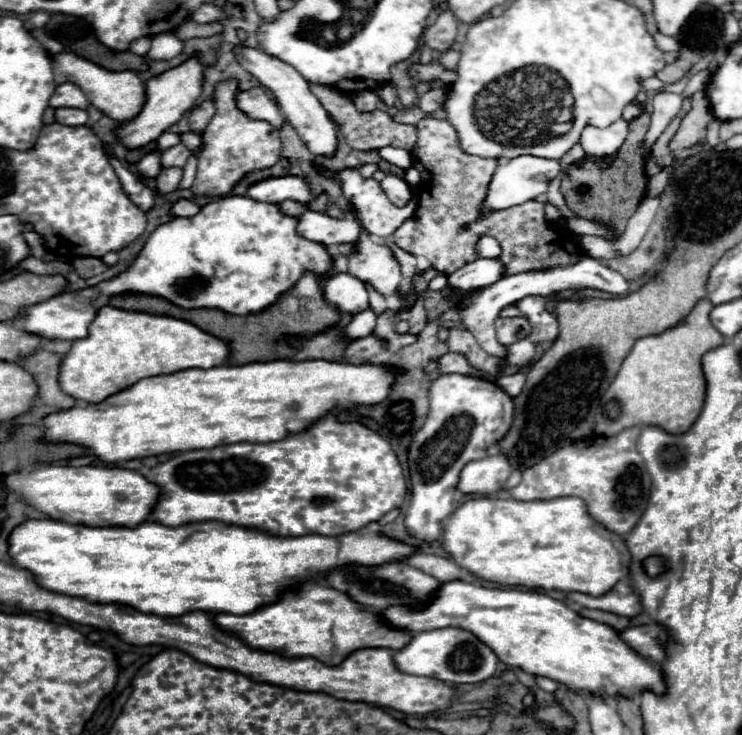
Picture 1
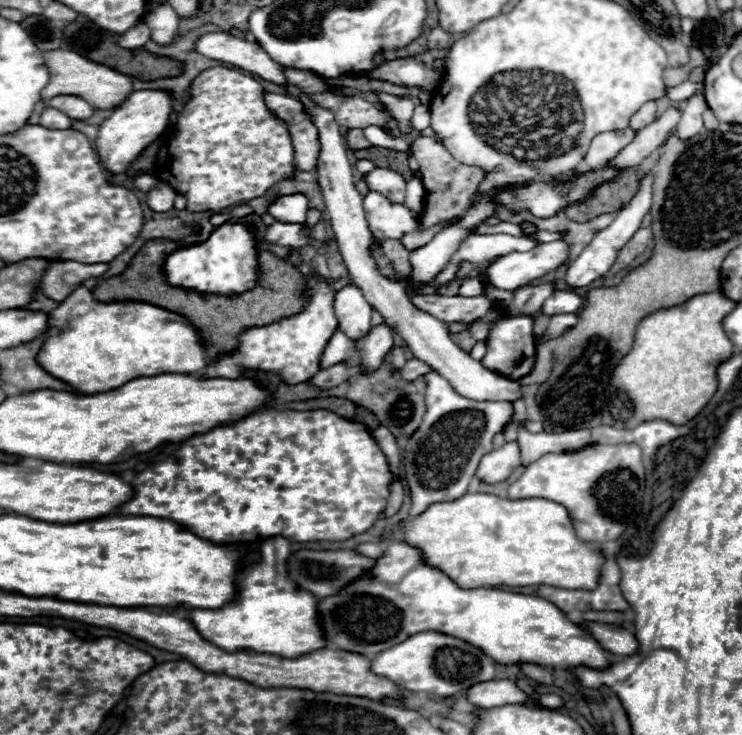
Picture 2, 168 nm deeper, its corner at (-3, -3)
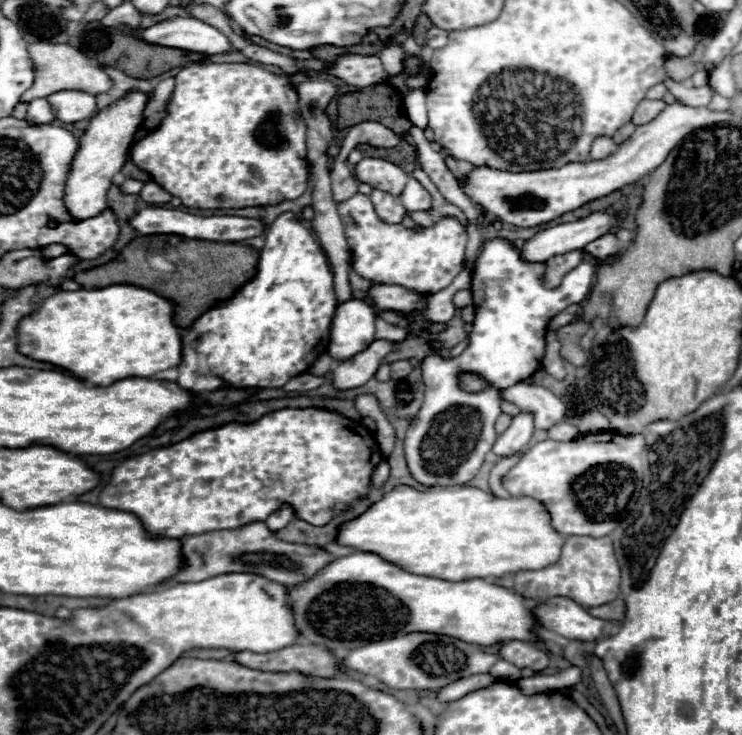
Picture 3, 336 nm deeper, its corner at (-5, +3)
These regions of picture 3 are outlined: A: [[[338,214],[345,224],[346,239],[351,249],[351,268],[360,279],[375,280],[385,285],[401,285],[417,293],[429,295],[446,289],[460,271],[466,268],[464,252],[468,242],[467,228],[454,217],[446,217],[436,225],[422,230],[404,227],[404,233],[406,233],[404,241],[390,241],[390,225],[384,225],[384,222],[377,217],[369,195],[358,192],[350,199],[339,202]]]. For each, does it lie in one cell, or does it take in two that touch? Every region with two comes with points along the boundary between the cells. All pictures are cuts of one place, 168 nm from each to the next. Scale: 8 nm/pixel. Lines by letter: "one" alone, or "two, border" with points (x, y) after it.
A: one

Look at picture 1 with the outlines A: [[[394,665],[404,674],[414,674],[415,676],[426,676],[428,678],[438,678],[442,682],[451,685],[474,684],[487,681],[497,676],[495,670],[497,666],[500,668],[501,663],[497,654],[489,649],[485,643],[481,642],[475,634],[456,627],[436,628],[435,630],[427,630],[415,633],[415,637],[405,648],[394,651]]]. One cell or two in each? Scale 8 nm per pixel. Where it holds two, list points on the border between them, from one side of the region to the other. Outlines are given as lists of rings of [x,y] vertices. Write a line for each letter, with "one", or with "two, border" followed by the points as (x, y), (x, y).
A: one

